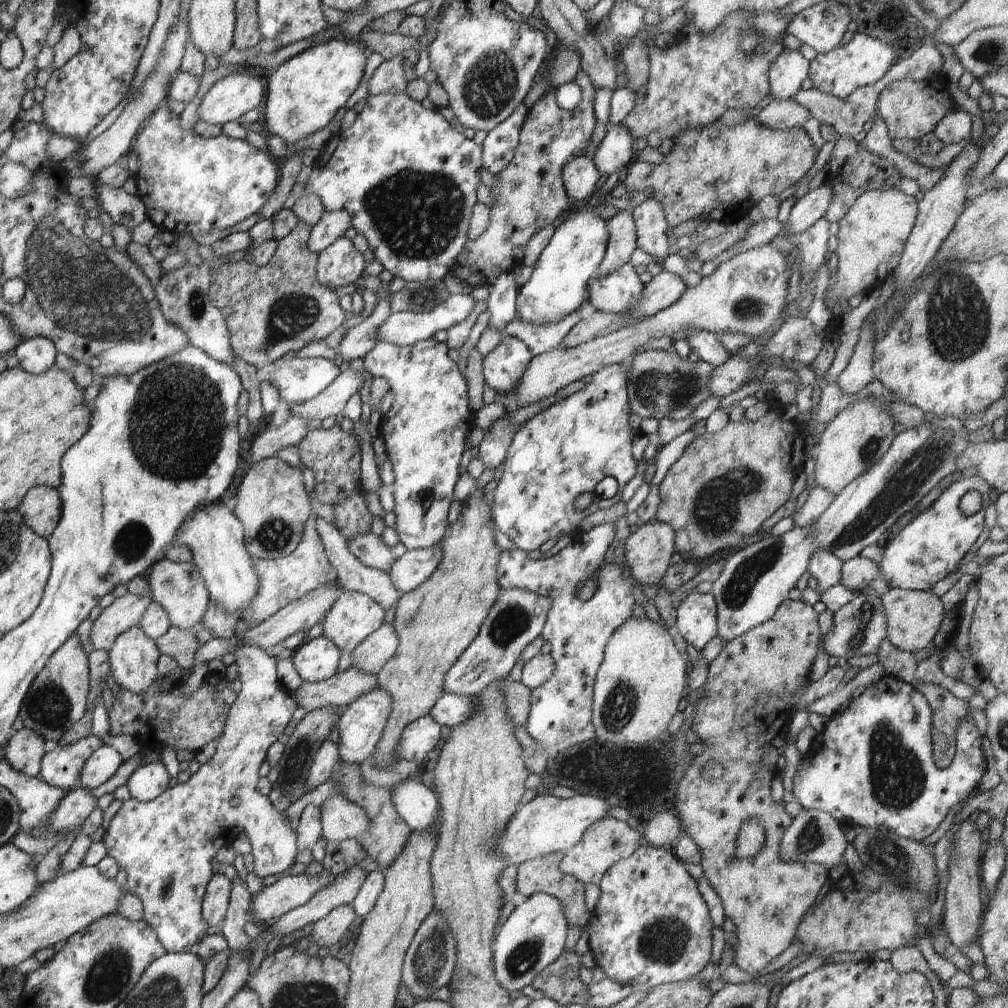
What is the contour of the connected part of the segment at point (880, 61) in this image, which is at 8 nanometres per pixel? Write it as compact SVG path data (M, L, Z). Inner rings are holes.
M857 33L843 46L838 46L832 52L820 53L810 61L808 78L821 93L846 98L857 88L864 88L884 78L884 74L896 63L896 52L892 46L870 38L864 33Z

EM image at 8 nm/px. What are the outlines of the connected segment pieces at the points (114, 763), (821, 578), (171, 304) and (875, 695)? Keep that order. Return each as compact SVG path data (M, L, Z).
M110 745L100 746L86 760L78 776L78 787L97 788L110 780L121 764L123 760L117 750Z
M814 550L810 554L807 570L818 581L818 594L840 583L842 563L830 550Z
M210 260L203 261L200 266L186 263L172 272L161 272L154 292L164 318L172 324L177 324L180 330L184 331L190 340L190 345L208 353L208 356L212 356L216 362L234 368L236 356L230 344L226 321L209 296L210 280L212 280L210 263Z
M885 674L876 683L872 683L867 687L861 689L850 700L850 704L842 712L834 714L834 716L827 722L824 731L818 732L814 742L812 742L812 748L808 753L808 762L806 766L802 764L796 771L796 774L792 780L792 794L794 800L797 802L799 808L804 807L808 810L822 810L828 812L832 818L837 821L843 821L844 825L847 825L847 829L851 832L856 826L862 826L862 828L874 828L874 830L888 830L892 834L898 834L900 838L906 838L921 843L922 840L931 836L936 828L940 826L940 823L948 812L962 800L966 800L973 790L979 788L983 775L987 770L986 757L982 748L982 734L978 732L976 728L976 722L972 715L964 716L964 720L958 724L956 728L956 753L949 767L941 769L936 766L936 760L934 760L932 754L932 736L930 732L932 730L932 708L928 704L926 697L921 692L918 692L909 682L906 680L900 680L895 676Z

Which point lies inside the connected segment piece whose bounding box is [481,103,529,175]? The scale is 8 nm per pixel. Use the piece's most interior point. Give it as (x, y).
(498, 148)

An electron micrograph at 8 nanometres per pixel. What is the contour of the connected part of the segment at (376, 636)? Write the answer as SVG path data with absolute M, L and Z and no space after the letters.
M384 622L378 630L372 632L366 640L362 640L360 645L352 650L351 667L377 676L384 668L384 664L396 654L397 648L396 630L392 625Z

